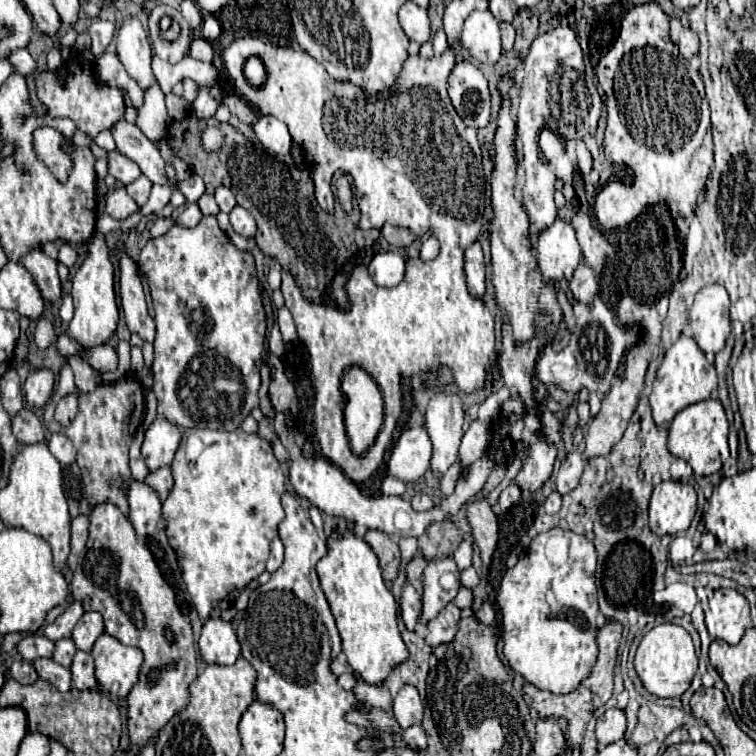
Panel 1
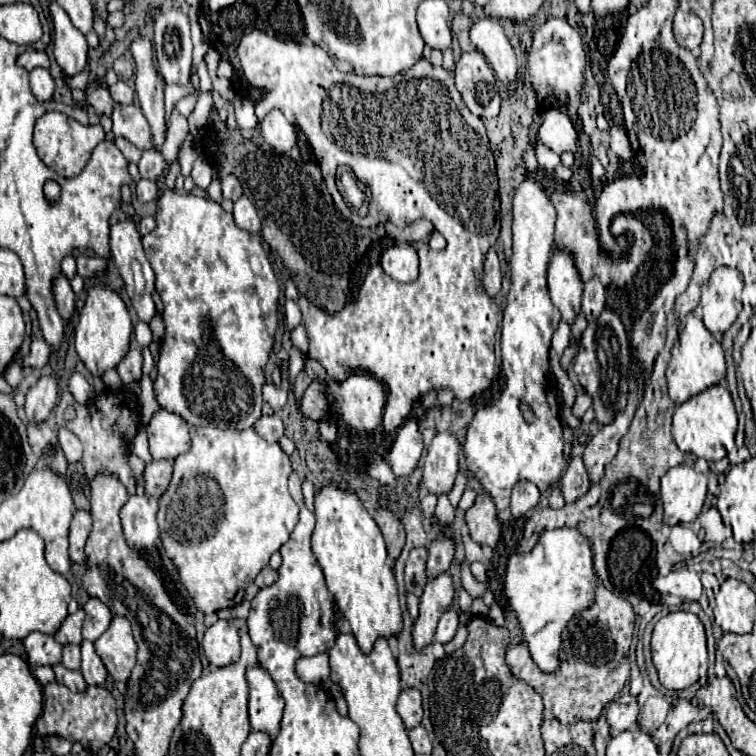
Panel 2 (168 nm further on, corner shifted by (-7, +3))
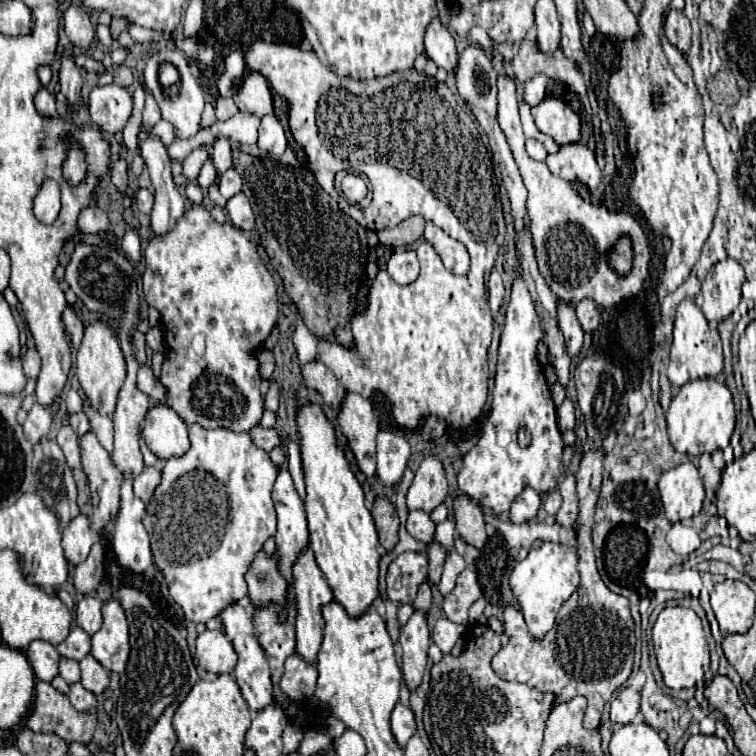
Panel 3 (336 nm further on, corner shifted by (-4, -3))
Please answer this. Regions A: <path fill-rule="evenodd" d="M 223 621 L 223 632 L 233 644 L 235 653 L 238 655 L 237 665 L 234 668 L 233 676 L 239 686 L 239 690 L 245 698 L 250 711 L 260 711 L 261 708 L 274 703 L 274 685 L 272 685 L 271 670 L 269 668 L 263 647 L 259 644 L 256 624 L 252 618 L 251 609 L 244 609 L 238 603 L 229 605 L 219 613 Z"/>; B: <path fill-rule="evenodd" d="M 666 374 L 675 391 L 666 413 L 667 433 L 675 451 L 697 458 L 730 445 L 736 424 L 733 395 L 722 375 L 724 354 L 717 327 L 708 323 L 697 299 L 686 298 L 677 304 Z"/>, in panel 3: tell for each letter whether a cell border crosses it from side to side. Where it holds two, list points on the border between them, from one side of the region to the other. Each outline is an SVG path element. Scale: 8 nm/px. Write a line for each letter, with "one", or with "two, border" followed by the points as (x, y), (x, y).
A: one
B: two, border (721, 376), (696, 378), (685, 382), (675, 389)

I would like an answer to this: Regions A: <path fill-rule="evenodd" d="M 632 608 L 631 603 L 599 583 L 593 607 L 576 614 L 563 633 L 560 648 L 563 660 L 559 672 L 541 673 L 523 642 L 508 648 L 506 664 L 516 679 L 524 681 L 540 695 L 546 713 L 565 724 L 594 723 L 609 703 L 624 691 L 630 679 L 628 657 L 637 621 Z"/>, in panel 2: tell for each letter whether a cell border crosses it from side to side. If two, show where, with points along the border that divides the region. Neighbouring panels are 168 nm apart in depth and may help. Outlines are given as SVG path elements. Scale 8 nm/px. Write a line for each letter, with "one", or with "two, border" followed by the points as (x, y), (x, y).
A: one

